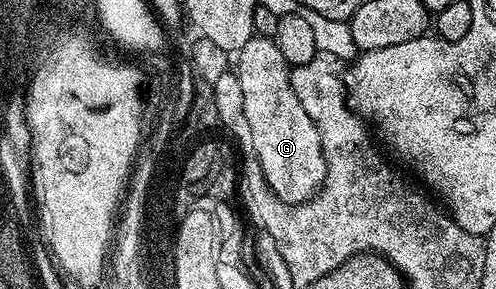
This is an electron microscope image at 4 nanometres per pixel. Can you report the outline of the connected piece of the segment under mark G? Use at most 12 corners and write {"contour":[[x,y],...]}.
{"contour":[[254,35],[235,73],[254,156],[299,205],[327,175],[320,133],[274,39]]}

